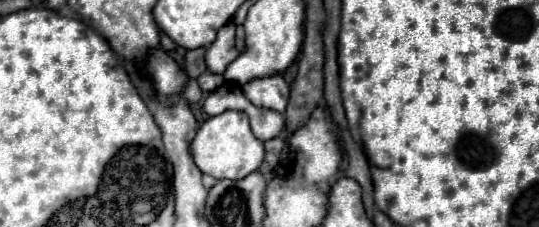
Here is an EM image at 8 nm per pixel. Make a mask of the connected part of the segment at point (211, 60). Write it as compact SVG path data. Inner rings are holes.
M228 23L224 25L220 31L218 31L218 37L216 41L208 47L206 51L206 65L212 73L224 73L226 67L240 55L238 49L234 47L234 29L236 25L234 23Z

